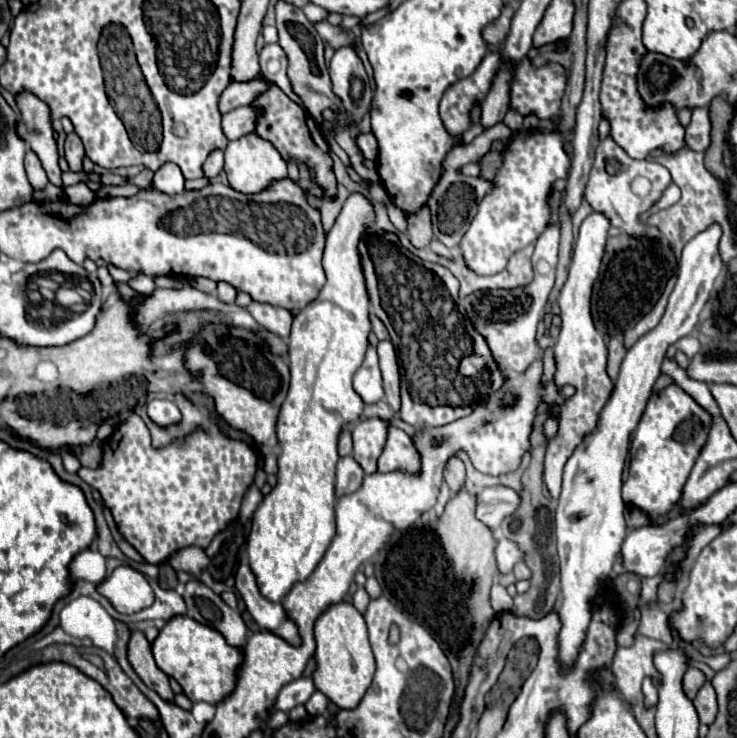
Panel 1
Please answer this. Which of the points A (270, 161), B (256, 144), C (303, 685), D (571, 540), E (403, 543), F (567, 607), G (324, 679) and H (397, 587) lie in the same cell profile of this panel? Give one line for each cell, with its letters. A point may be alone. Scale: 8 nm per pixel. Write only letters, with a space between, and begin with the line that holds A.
A B
C
D F
E H
G

